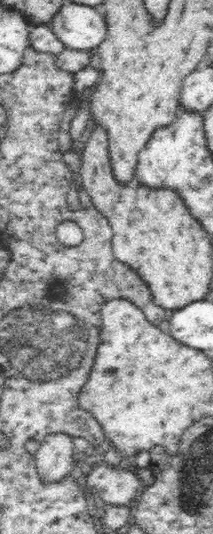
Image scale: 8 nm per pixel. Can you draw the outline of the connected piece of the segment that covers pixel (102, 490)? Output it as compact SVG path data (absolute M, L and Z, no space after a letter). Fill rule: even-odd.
M107 462L97 465L87 475L89 487L95 489L95 497L100 505L133 506L141 492L141 479L120 466L111 466Z

